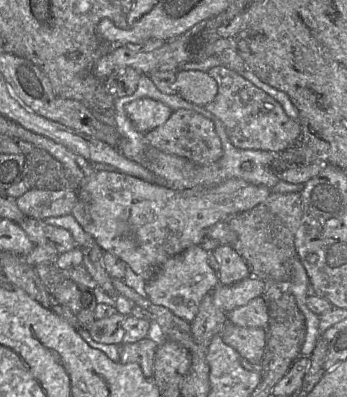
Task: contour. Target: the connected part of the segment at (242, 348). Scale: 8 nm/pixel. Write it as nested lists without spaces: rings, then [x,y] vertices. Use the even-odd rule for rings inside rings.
[[[227,321],[219,335],[223,342],[235,349],[242,358],[253,365],[261,364],[266,346],[265,329],[240,327]]]

